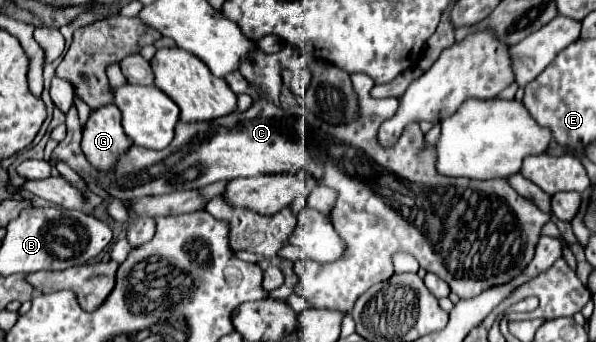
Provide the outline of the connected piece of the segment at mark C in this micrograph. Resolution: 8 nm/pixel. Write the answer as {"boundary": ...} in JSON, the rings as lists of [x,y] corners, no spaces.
{"boundary":[[[287,45],[283,51],[275,55],[255,51],[255,59],[247,59],[247,63],[243,63],[239,71],[245,77],[245,81],[259,93],[247,111],[237,109],[225,117],[203,121],[203,123],[179,121],[175,127],[175,139],[171,141],[171,147],[165,147],[163,151],[131,147],[115,171],[99,173],[101,187],[109,195],[127,201],[127,199],[145,197],[145,195],[163,195],[171,191],[205,187],[205,185],[211,185],[217,181],[229,181],[235,177],[281,175],[281,173],[295,175],[297,171],[303,171],[303,173],[309,171],[315,177],[317,185],[333,187],[337,191],[337,201],[335,201],[335,207],[329,211],[329,219],[335,231],[343,235],[343,241],[347,243],[347,255],[343,255],[343,259],[335,263],[325,265],[315,263],[315,261],[294,262],[293,270],[299,275],[295,293],[305,297],[315,307],[323,307],[331,311],[335,309],[341,313],[351,313],[355,301],[369,287],[373,287],[375,283],[387,281],[393,275],[393,255],[399,251],[413,255],[425,271],[441,277],[451,287],[451,291],[457,293],[461,299],[471,299],[491,287],[505,285],[517,279],[535,257],[535,247],[541,237],[541,229],[543,229],[543,235],[551,235],[551,237],[561,235],[555,223],[549,221],[549,213],[543,213],[531,201],[521,197],[509,185],[509,177],[473,181],[465,177],[447,177],[447,175],[437,173],[433,151],[431,149],[421,151],[423,133],[419,131],[419,125],[415,123],[407,127],[407,131],[403,131],[403,139],[399,139],[399,143],[391,147],[391,151],[383,151],[383,147],[375,147],[375,127],[379,127],[379,123],[385,117],[391,117],[395,113],[397,99],[371,99],[369,83],[373,81],[363,73],[351,75],[353,89],[357,93],[359,115],[349,123],[331,125],[319,119],[313,111],[303,107],[299,101],[289,109],[279,107],[277,99],[281,97],[281,91],[283,91],[283,81],[279,73],[285,65],[291,65],[293,59],[295,59],[295,47],[291,45]]]}

